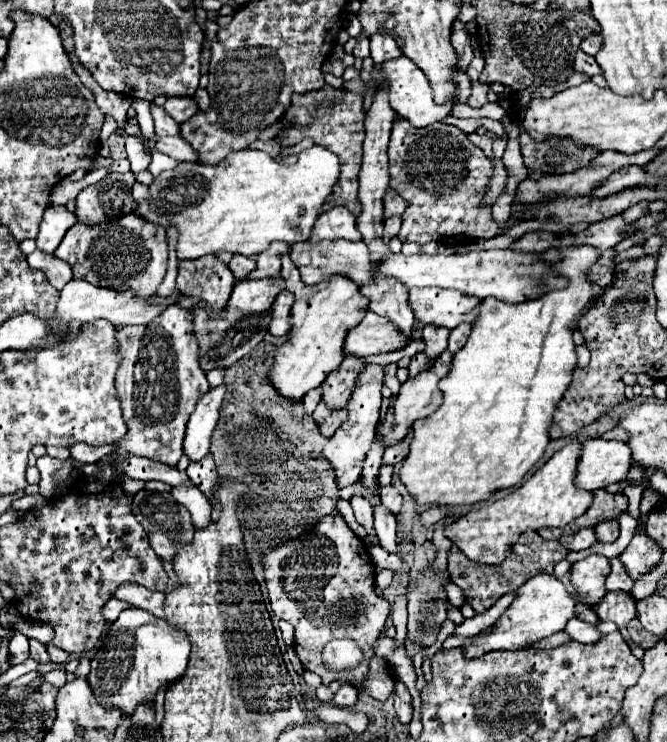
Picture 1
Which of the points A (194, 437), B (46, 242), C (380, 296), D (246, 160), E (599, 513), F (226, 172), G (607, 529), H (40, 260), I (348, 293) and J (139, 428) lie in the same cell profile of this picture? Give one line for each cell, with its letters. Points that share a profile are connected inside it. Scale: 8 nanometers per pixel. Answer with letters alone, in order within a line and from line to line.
A
B
C
D F
E
G
H
I
J

